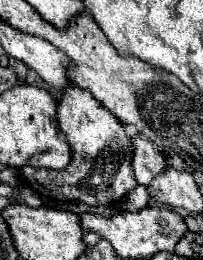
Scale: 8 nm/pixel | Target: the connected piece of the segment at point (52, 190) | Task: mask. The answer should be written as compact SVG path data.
M70 87L58 103L56 117L58 117L60 131L66 135L66 141L70 145L72 161L68 163L66 169L48 171L48 183L28 183L40 197L44 197L44 199L56 197L56 201L80 201L90 207L112 205L112 203L118 203L124 195L128 195L138 185L132 175L132 167L130 167L130 161L132 161L132 145L128 143L130 137L124 133L124 129L116 121L116 117L108 109L104 109L92 95L88 95L88 91L84 91L80 87Z

